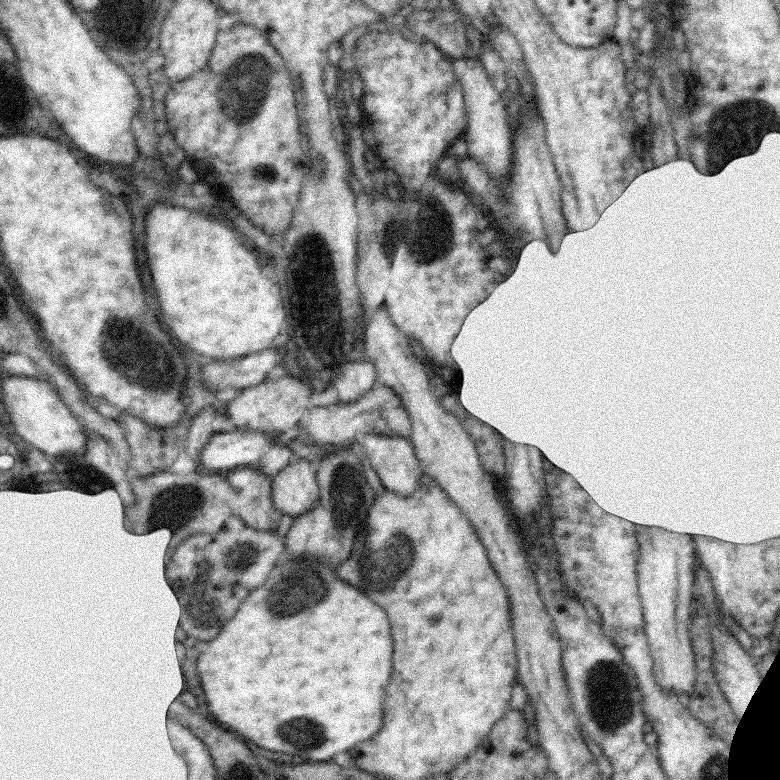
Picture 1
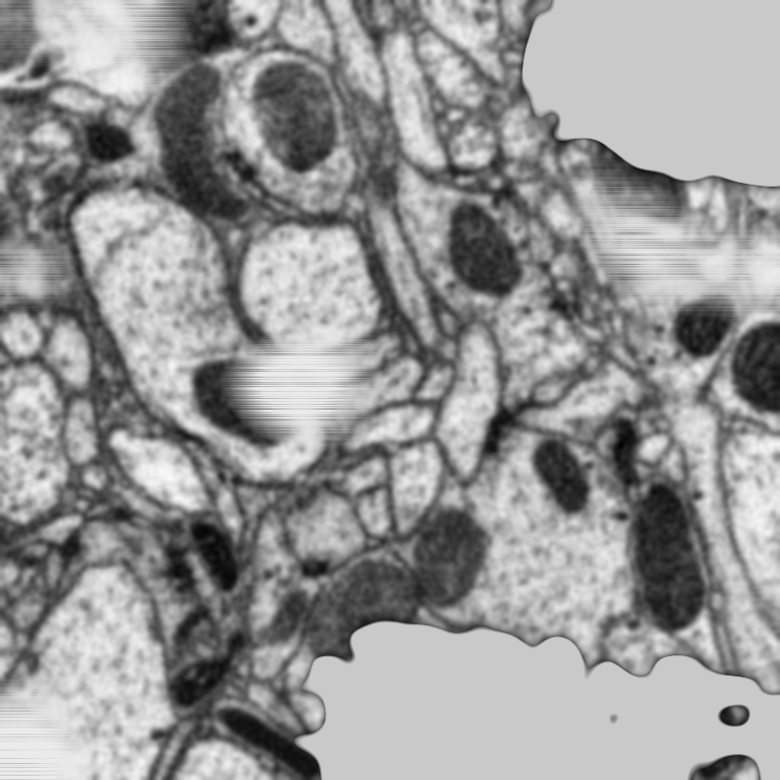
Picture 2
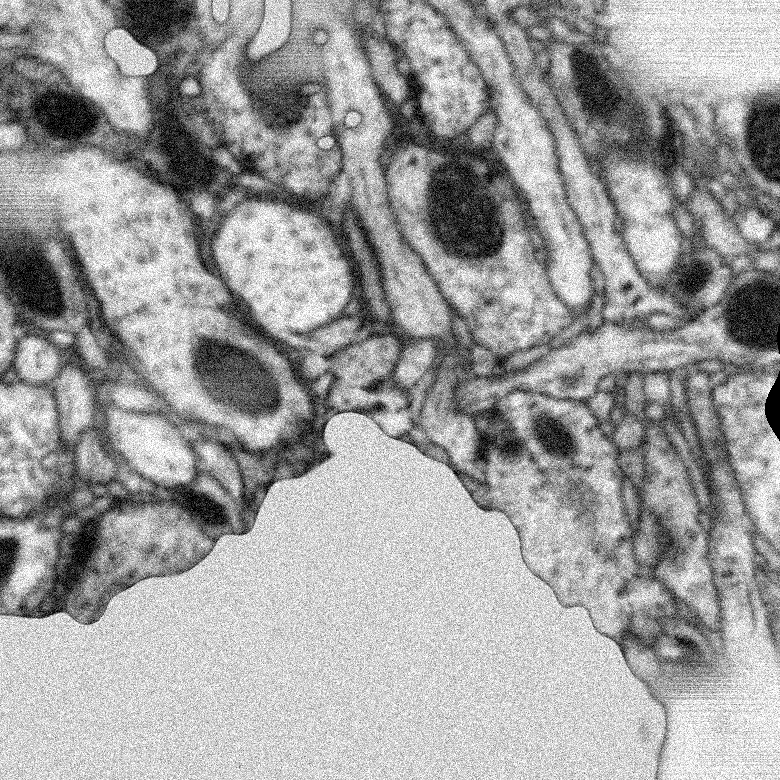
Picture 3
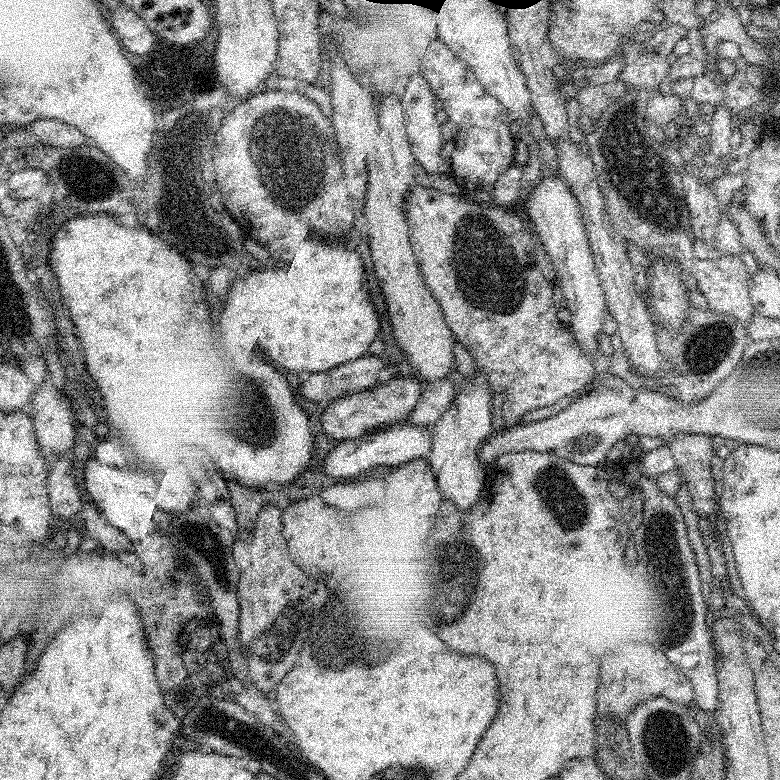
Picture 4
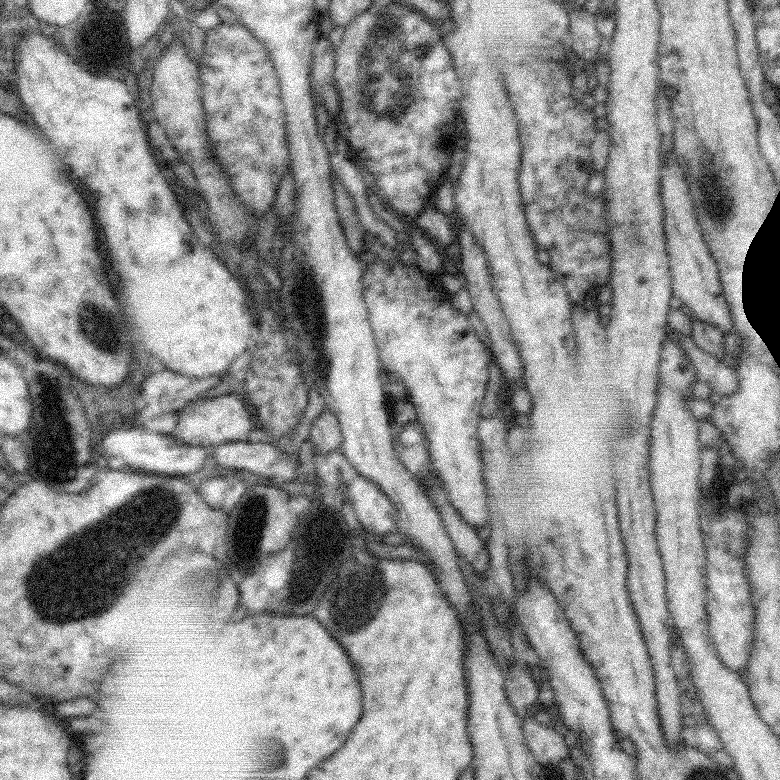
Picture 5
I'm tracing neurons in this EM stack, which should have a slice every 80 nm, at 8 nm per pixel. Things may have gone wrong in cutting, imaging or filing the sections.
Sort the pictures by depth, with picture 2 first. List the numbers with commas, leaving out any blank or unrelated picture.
2, 4, 3, 1, 5

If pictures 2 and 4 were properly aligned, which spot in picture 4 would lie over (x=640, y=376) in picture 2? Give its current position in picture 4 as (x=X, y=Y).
(x=642, y=395)

